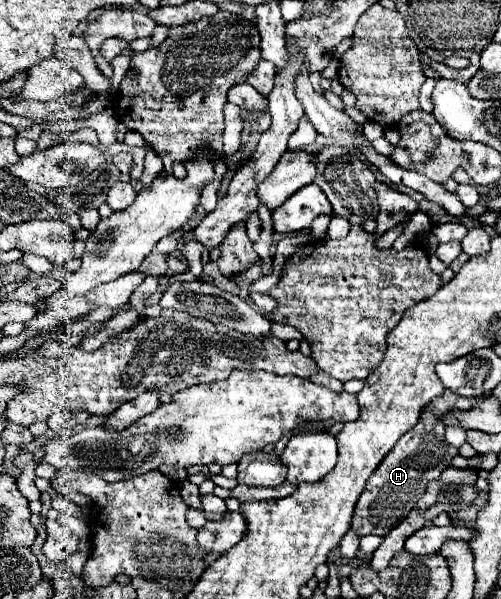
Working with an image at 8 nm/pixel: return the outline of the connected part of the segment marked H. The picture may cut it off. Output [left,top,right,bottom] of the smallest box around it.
[351,390,471,538]

